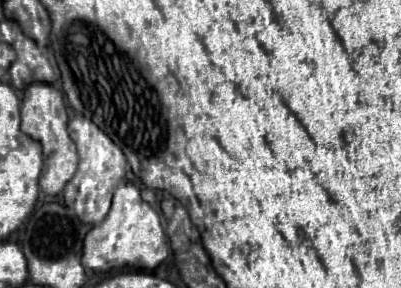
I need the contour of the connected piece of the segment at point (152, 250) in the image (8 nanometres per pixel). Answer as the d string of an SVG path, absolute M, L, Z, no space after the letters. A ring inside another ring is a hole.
M132 182L121 184L113 194L113 204L107 218L87 232L81 256L85 268L101 272L116 267L119 270L124 267L155 270L169 256L169 244L161 226L161 218L153 206L141 198L139 187L135 185Z

